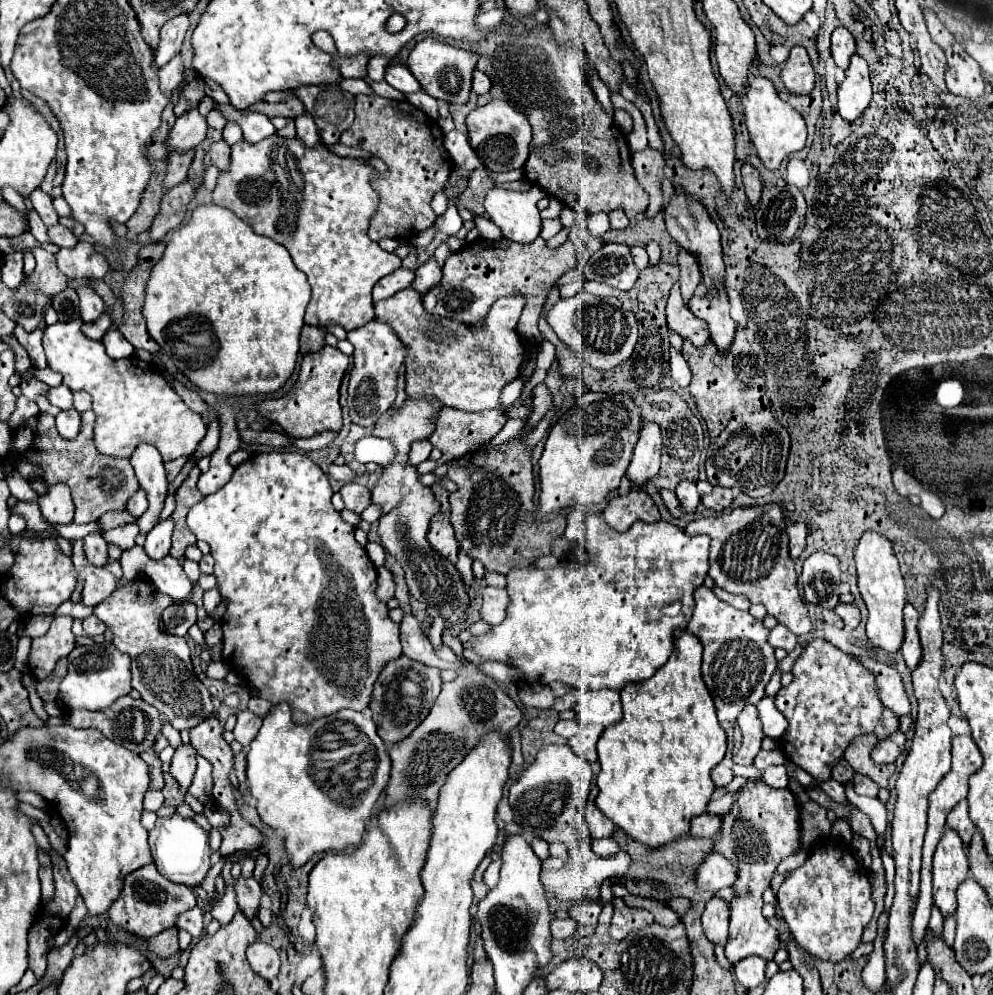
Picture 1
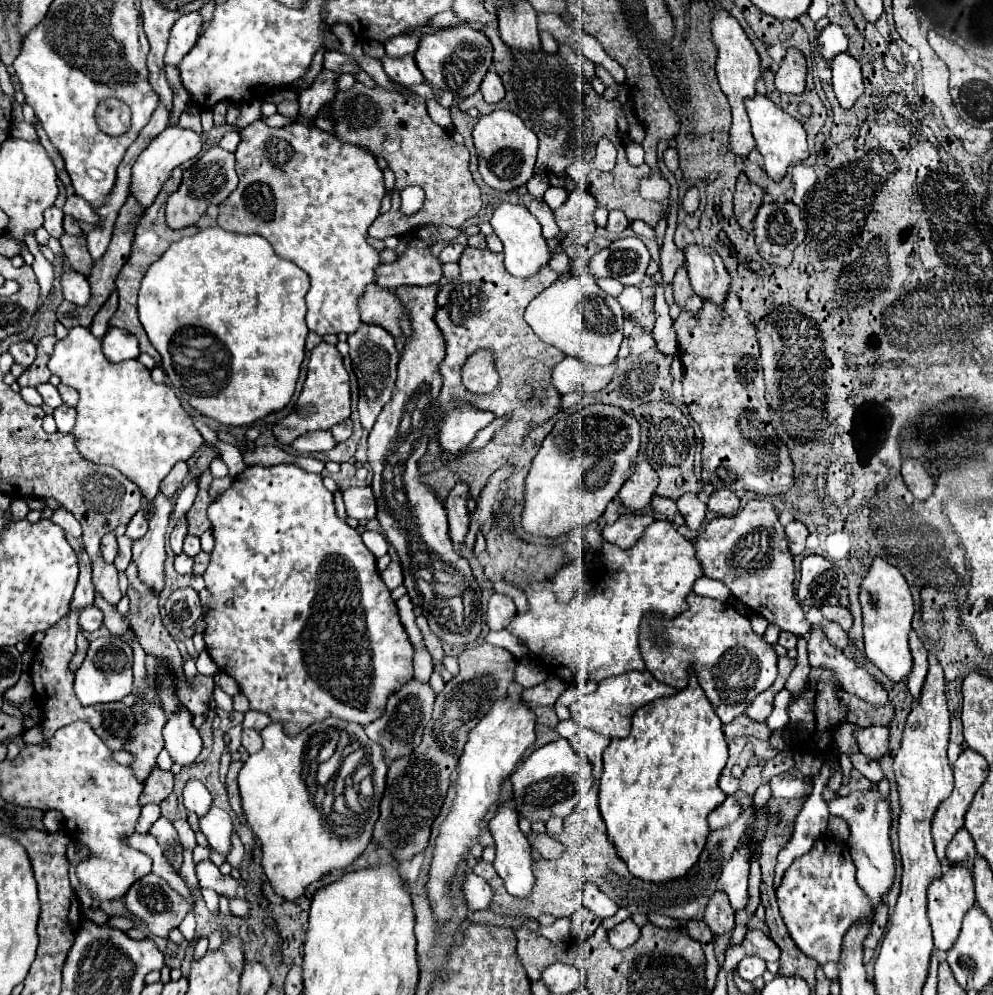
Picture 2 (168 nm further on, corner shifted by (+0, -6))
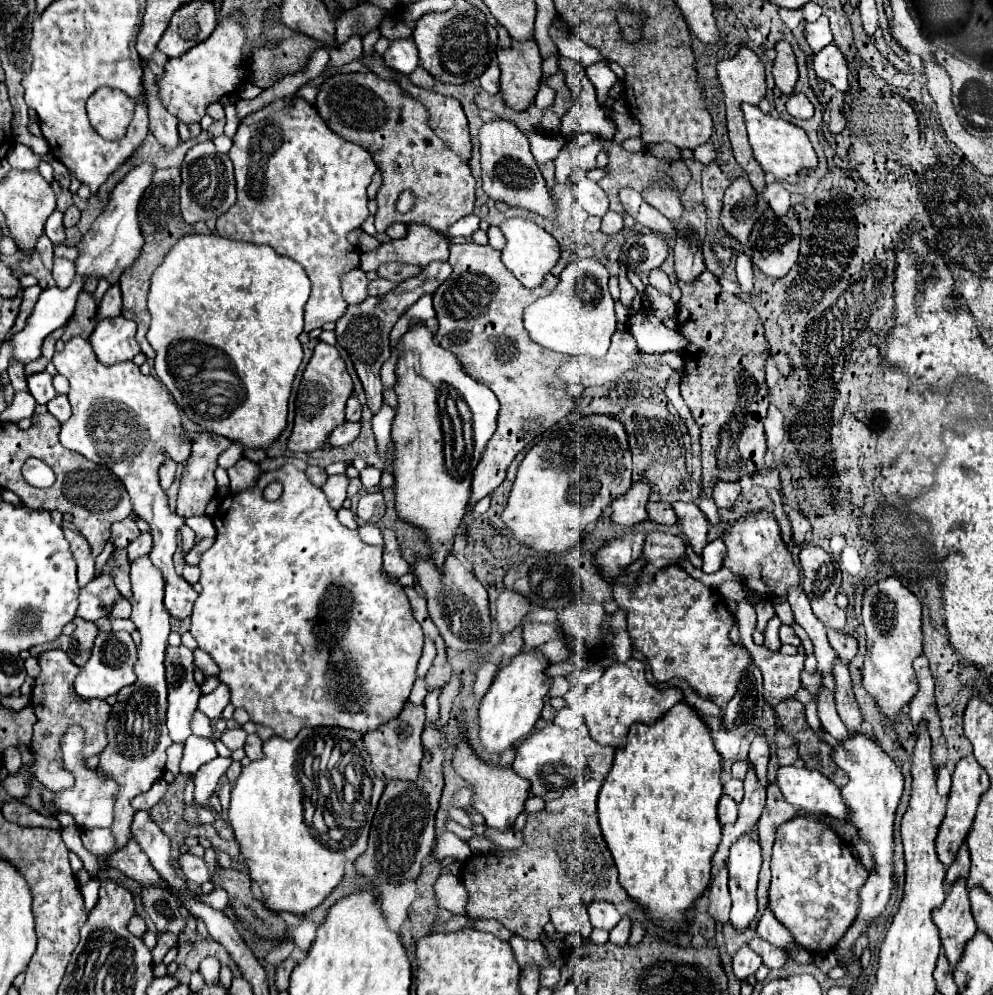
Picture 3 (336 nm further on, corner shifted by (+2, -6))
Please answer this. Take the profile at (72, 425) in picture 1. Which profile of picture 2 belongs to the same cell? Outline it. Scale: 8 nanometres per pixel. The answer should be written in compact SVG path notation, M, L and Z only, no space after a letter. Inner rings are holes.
M62 404L62 408L54 410L54 420L56 420L58 432L70 434L74 430L74 424L76 424L76 410L66 406L66 404Z

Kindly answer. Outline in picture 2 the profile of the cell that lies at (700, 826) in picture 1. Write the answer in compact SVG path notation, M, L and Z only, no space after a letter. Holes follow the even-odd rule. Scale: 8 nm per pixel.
M726 798L718 808L714 808L714 812L710 812L708 826L710 826L710 830L720 830L720 828L732 824L740 814L742 814L740 802L734 798Z

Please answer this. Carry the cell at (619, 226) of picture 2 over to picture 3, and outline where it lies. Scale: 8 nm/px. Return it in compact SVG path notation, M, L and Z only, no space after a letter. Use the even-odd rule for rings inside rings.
M608 210L608 212L604 214L604 218L602 218L602 228L600 228L600 232L612 236L612 234L618 234L618 232L622 232L622 230L624 230L622 216L616 214L616 212L612 212L612 210Z

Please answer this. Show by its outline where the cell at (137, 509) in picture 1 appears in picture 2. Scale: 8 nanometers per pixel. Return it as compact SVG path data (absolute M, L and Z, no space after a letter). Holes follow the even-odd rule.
M138 510L138 514L126 526L126 536L132 538L132 540L142 538L142 534L146 534L146 528L148 528L148 522L146 522L146 516L144 516L144 510Z

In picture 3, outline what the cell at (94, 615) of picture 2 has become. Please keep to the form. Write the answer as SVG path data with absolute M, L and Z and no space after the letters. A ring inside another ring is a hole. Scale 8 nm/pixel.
M100 576L88 582L80 590L80 606L78 606L78 616L84 620L100 620L110 614L114 608L116 600L120 598L120 592L112 584L110 576Z

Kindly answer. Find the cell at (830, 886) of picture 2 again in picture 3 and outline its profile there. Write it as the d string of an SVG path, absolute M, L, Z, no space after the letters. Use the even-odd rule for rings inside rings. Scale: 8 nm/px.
M796 816L784 822L776 832L770 870L772 882L768 890L768 908L774 914L774 918L780 924L784 924L792 932L792 936L796 936L796 942L800 942L808 952L832 950L840 942L844 932L854 924L856 914L860 910L858 892L868 878L866 868L852 854L850 846L828 824L806 816Z

